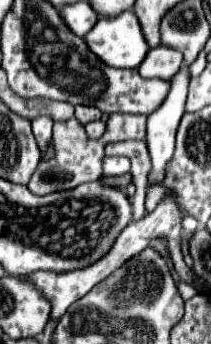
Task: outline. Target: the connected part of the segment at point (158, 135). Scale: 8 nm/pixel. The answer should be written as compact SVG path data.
M182 67L172 77L172 87L166 101L160 105L160 109L156 109L148 117L146 123L146 145L152 161L152 169L148 173L148 187L162 183L166 165L174 155L174 137L180 117L184 115L186 95L188 95L188 71L186 67Z

